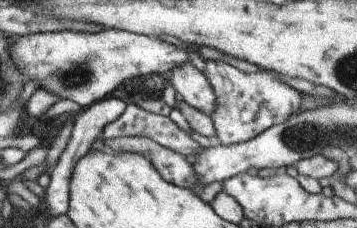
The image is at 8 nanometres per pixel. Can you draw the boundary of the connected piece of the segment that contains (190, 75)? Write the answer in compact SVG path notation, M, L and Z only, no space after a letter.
M190 62L171 67L169 83L191 108L204 112L208 117L213 112L215 106L213 89L206 76Z

